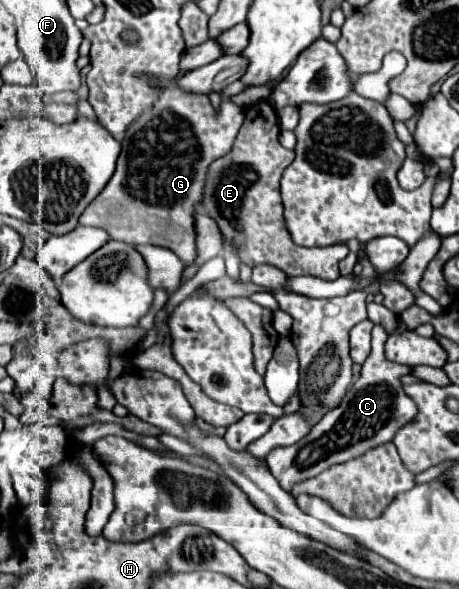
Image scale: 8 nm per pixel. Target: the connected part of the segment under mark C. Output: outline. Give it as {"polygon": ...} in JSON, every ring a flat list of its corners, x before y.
{"polygon":[[374,327,372,329,372,351,366,363,362,365,360,379,350,385,342,403,330,413,326,413,322,421,318,421,304,439,288,447,278,447,270,451,270,455,266,457,270,473,278,479,284,491,290,493,290,489,296,483,316,477,318,473,326,471,328,467,336,463,344,463,348,459,360,457,364,451,380,443,392,441,394,433,416,415,416,405,406,397,402,383,400,383,400,377,406,373,412,373,414,367,398,365,384,357,386,337,388,335,382,327]]}

